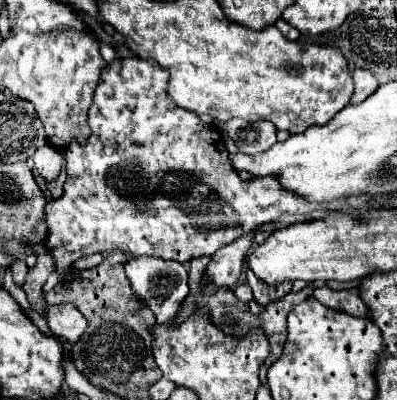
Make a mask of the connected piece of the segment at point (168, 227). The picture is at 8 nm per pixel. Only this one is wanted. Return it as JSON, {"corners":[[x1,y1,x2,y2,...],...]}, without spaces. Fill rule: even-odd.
{"corners":[[118,59,114,63,110,63,102,75,100,75,100,83,94,91,94,101,90,105,88,111,88,125,92,129,92,137,88,139,88,143,82,147,78,143,72,143,66,149,66,159,68,159,68,179,64,183,64,193,58,199,52,199,46,205,46,225,48,225,48,241,46,247,52,253,52,257,56,259,56,273,64,275,72,269,72,263,78,261,80,257,88,257,94,253,114,253,114,251,122,251,122,253,132,253,132,255,154,255,154,257,162,257,162,259,172,259,178,263,186,263,190,259,196,257,204,257,204,255,214,255,220,247,232,243,234,239,256,231,258,227,266,225,266,223,274,223,280,215,290,213,290,215,310,215,314,211,338,211,344,215,366,215,370,213,374,207,370,205,372,197,370,195,358,195,358,197,346,197,346,199,336,199,334,203,306,203,306,199,298,199,298,195,290,195,290,191,282,191,282,187,278,187,278,183,274,183,274,179,250,179,250,181,242,181,238,177,238,173,234,171,228,151,224,147,222,135,214,125,204,123,198,115,194,115,192,111,186,111,182,107,178,107,168,95,168,71,158,67,158,63,154,63,154,59]]}

